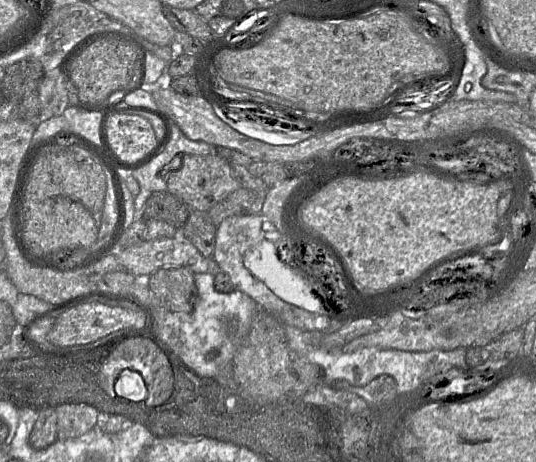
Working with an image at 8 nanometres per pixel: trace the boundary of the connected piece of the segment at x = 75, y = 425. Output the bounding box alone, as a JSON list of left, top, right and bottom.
[54,403,102,439]

